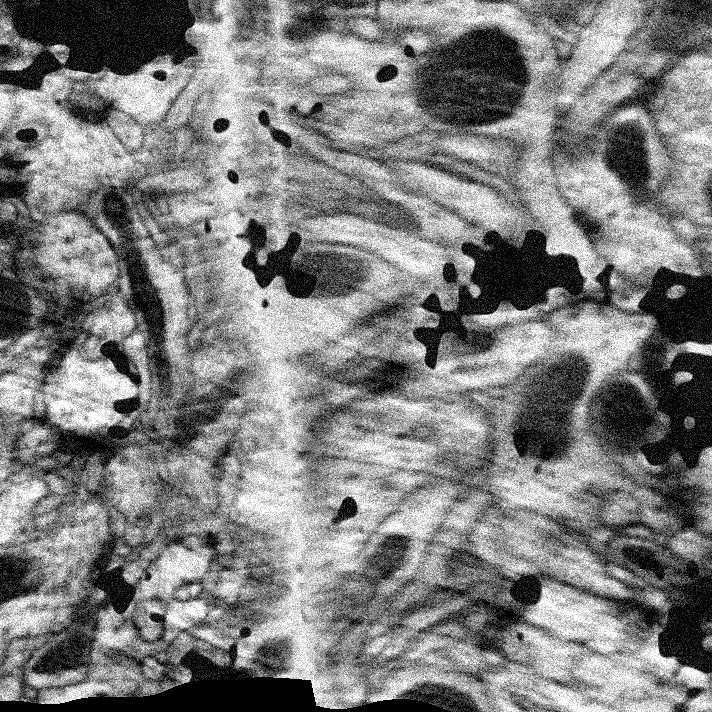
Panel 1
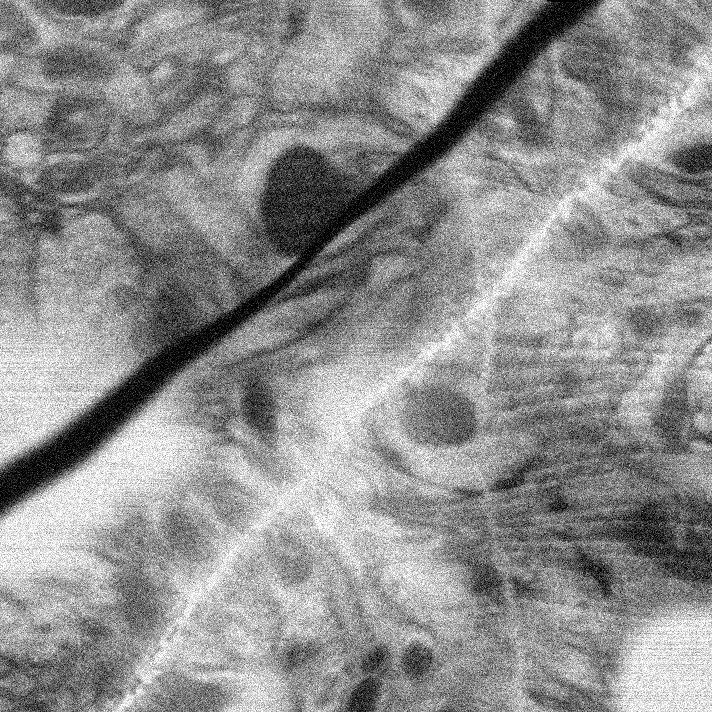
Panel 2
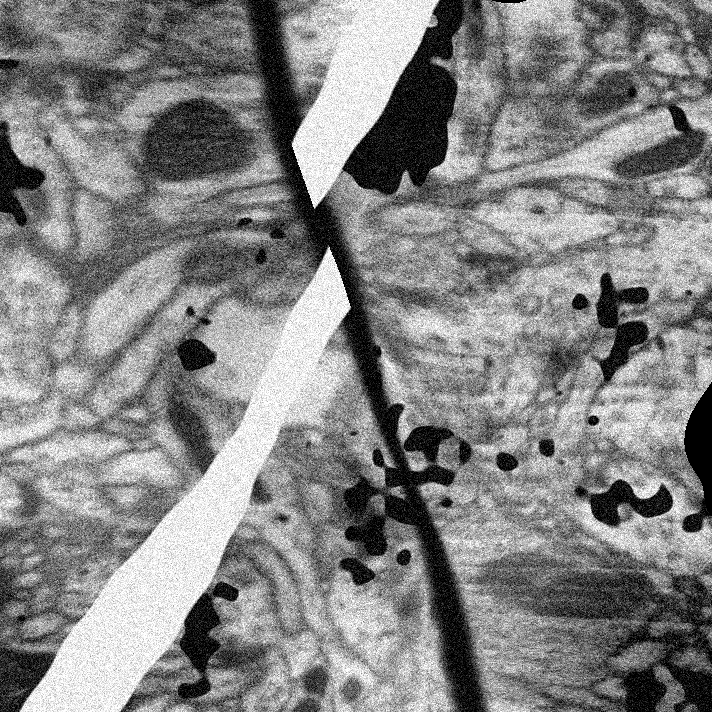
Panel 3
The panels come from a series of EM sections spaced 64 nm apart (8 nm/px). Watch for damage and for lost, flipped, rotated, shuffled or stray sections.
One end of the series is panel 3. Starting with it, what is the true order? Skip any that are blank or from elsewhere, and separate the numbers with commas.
3, 2, 1

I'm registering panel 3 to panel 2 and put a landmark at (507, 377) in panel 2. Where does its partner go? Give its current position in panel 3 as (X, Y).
(429, 416)

